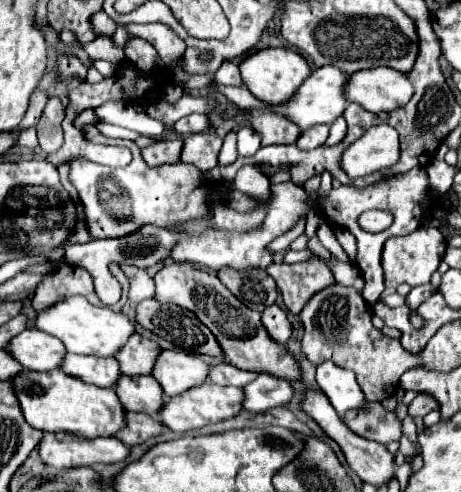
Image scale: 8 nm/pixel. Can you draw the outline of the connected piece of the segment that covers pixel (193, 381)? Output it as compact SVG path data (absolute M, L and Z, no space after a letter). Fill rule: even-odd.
M183 348L163 349L153 370L155 380L163 386L167 396L179 396L189 388L201 386L209 378L209 364L198 354L189 354Z

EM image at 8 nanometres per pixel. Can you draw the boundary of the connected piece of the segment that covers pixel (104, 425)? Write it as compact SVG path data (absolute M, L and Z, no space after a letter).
M61 370L29 372L15 376L15 392L25 420L43 432L69 432L83 438L113 436L125 426L125 408L113 388L97 388L85 384Z

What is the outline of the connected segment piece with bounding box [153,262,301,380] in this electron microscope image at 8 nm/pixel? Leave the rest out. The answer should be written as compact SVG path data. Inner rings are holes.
M165 264L155 276L155 300L177 304L181 308L187 308L197 314L197 318L217 336L223 354L229 364L243 368L243 370L255 370L255 372L269 372L273 376L295 380L301 376L299 366L295 358L285 350L281 344L273 344L269 340L269 334L265 332L265 326L261 324L261 314L245 308L217 278L215 272L195 268L193 264Z

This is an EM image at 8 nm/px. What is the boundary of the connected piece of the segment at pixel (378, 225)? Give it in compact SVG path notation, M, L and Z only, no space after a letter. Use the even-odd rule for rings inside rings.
M373 210L373 212L363 212L359 218L361 228L367 232L381 232L393 224L393 216L383 210Z

